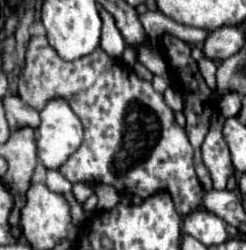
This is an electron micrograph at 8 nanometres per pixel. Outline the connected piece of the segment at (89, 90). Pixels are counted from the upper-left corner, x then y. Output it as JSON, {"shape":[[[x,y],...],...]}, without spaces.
{"shape":[[[32,36],[26,52],[26,66],[18,80],[18,94],[34,110],[38,110],[38,104],[48,104],[54,98],[64,98],[74,114],[82,120],[84,142],[60,168],[60,174],[72,184],[110,184],[120,194],[136,194],[140,198],[148,198],[158,190],[170,190],[176,210],[182,216],[202,206],[204,188],[198,182],[192,166],[192,146],[188,142],[186,130],[176,124],[174,112],[170,112],[170,108],[166,106],[164,96],[152,88],[152,82],[140,80],[130,68],[110,58],[104,50],[96,48],[88,56],[66,62],[48,44],[46,36]]]}

